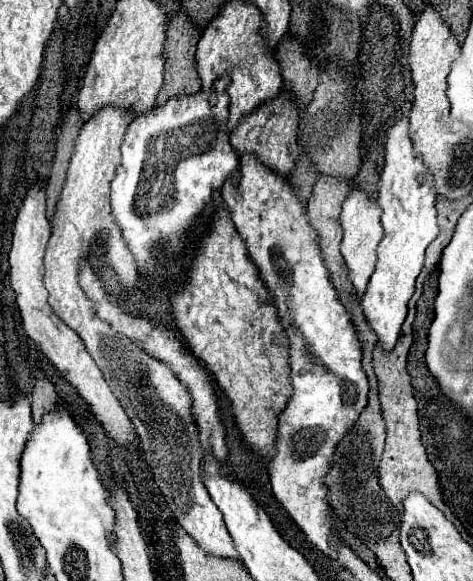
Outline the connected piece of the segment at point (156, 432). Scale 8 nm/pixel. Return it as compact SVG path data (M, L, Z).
M115 105L103 107L101 111L95 111L95 115L91 115L79 129L75 153L69 163L61 199L57 203L53 233L45 253L45 287L49 291L49 305L57 313L57 317L81 337L87 353L93 357L107 385L121 401L127 417L133 421L141 441L145 463L149 465L153 479L159 485L169 509L173 511L177 525L185 529L189 537L193 537L193 541L205 551L205 555L227 557L241 563L241 557L225 527L223 515L211 501L201 481L199 461L203 455L197 443L195 423L189 415L191 399L185 387L181 387L181 381L173 375L173 371L169 371L169 367L145 355L135 343L129 343L123 335L113 333L113 329L95 315L93 303L89 303L87 295L81 291L77 283L79 259L89 255L93 239L97 235L105 235L107 259L113 265L119 281L129 291L133 291L137 285L135 257L131 255L119 225L113 219L109 201L109 185L115 177L117 165L121 163L119 149L133 117L133 109L121 109Z

